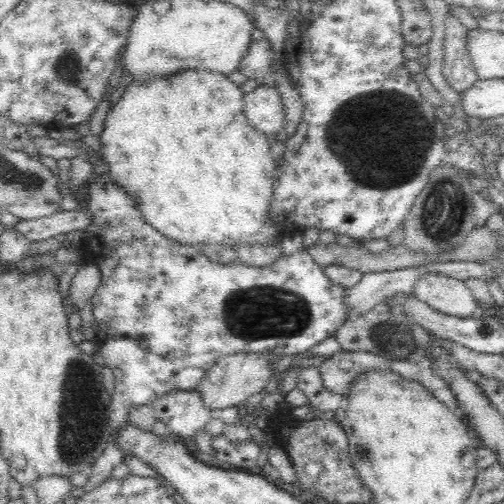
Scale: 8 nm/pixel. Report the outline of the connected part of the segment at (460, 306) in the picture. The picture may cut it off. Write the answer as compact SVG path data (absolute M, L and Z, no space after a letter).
M426 272L413 287L413 294L436 311L460 318L471 317L481 305L464 281L437 272Z

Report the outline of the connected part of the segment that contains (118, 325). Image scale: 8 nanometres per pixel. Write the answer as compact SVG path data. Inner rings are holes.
M107 175L90 177L86 184L88 189L88 198L84 202L87 210L90 211L90 226L86 228L85 239L91 240L94 244L90 244L90 252L96 252L96 265L102 273L99 288L96 290L94 297L91 299L92 312L96 324L100 330L105 330L107 336L98 336L100 344L102 344L101 364L108 367L115 378L115 391L111 397L111 407L109 410L109 419L111 420L111 439L106 450L102 452L96 459L89 471L89 479L77 492L84 493L96 488L98 484L102 484L104 480L110 478L110 474L125 457L124 452L120 449L118 441L116 441L116 430L120 430L122 426L126 426L129 422L128 412L132 406L142 406L142 404L152 404L154 400L168 394L173 390L190 390L200 384L200 380L213 368L213 365L222 357L234 355L238 353L255 354L273 354L278 357L280 355L300 355L309 354L313 346L324 341L330 336L334 336L335 332L350 318L349 310L346 308L346 288L330 283L330 279L326 277L323 268L320 267L314 259L306 253L306 250L295 253L292 256L282 255L278 261L271 266L262 268L246 265L243 263L217 264L211 262L197 246L180 245L178 241L170 240L162 233L157 232L153 227L146 224L140 209L134 199L119 185L112 182Z

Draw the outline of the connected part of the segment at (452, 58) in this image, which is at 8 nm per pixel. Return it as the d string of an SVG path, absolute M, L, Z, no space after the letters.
M450 11L446 14L445 25L442 74L448 84L462 94L479 79L466 48L468 28L452 16Z

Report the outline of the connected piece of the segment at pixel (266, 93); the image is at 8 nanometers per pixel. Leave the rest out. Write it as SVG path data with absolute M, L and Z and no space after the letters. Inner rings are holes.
M260 85L243 96L243 111L248 124L273 139L283 129L285 112L276 87Z

